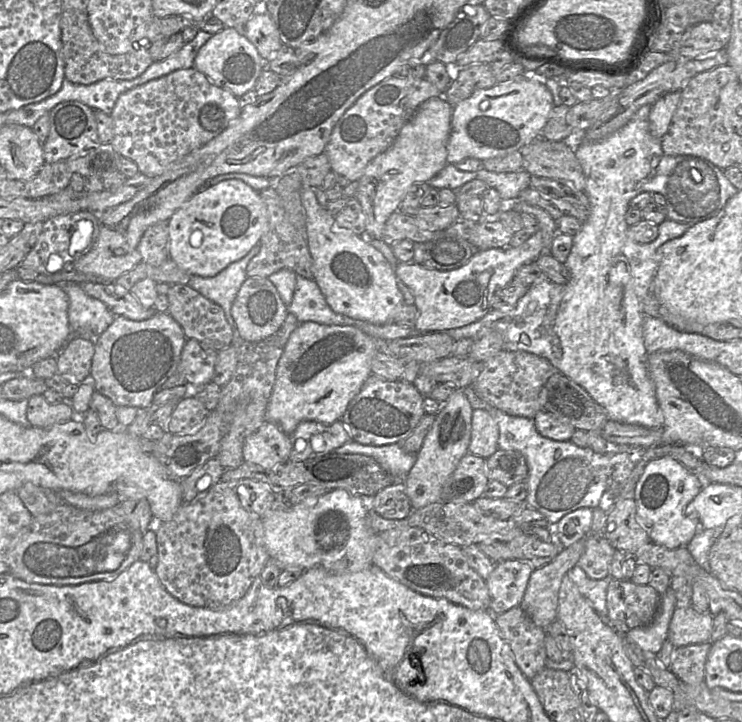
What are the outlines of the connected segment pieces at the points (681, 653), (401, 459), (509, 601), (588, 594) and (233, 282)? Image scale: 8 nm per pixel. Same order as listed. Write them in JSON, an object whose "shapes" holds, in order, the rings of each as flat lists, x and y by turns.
{"shapes":[[[711,643,675,647,671,656,670,671,683,683,697,685,704,681,705,662]],[[354,440,336,448,333,452,340,454,364,454,374,458,380,466,392,476,395,482,405,482,417,455,406,453,402,443,383,446,365,445]],[[517,559,500,561,494,565,485,580,490,595,488,610,494,616,520,605,533,570,528,562]],[[578,565,570,569,566,576,575,583,579,593,590,603,598,616,607,621,606,594,612,578,591,579]],[[257,244,249,251,249,253,246,256,244,256,242,259,236,262,231,263,229,266,227,266,217,275,213,277,202,277,198,275,192,275,190,281,188,282,188,285,192,287,194,290,199,292,205,298,221,306,221,308,225,313,227,322,235,330,236,335,237,335,237,328,231,315,231,306,241,285,247,279,247,274,246,274,247,265,250,262,250,260,255,255,258,254,259,250,260,250,260,245]]]}

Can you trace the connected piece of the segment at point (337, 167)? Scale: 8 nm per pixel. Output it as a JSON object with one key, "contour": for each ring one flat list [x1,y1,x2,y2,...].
{"contour":[[396,75,367,90,345,111,333,128,325,147,331,170,350,182,358,181,367,164,393,144,401,128,412,118,420,105,442,94,443,92,426,78,400,78]]}

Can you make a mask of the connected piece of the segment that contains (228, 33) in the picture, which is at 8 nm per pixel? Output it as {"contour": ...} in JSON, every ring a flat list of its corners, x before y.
{"contour":[[225,27,214,34,198,51,194,68,203,73,213,84,227,89,240,98,254,90,256,81,267,66,256,47,247,39,241,29]]}

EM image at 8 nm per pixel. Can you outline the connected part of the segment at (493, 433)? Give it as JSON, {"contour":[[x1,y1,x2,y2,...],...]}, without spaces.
{"contour":[[483,409,473,410,468,452,486,459,498,449,498,438,499,427,490,413]]}

